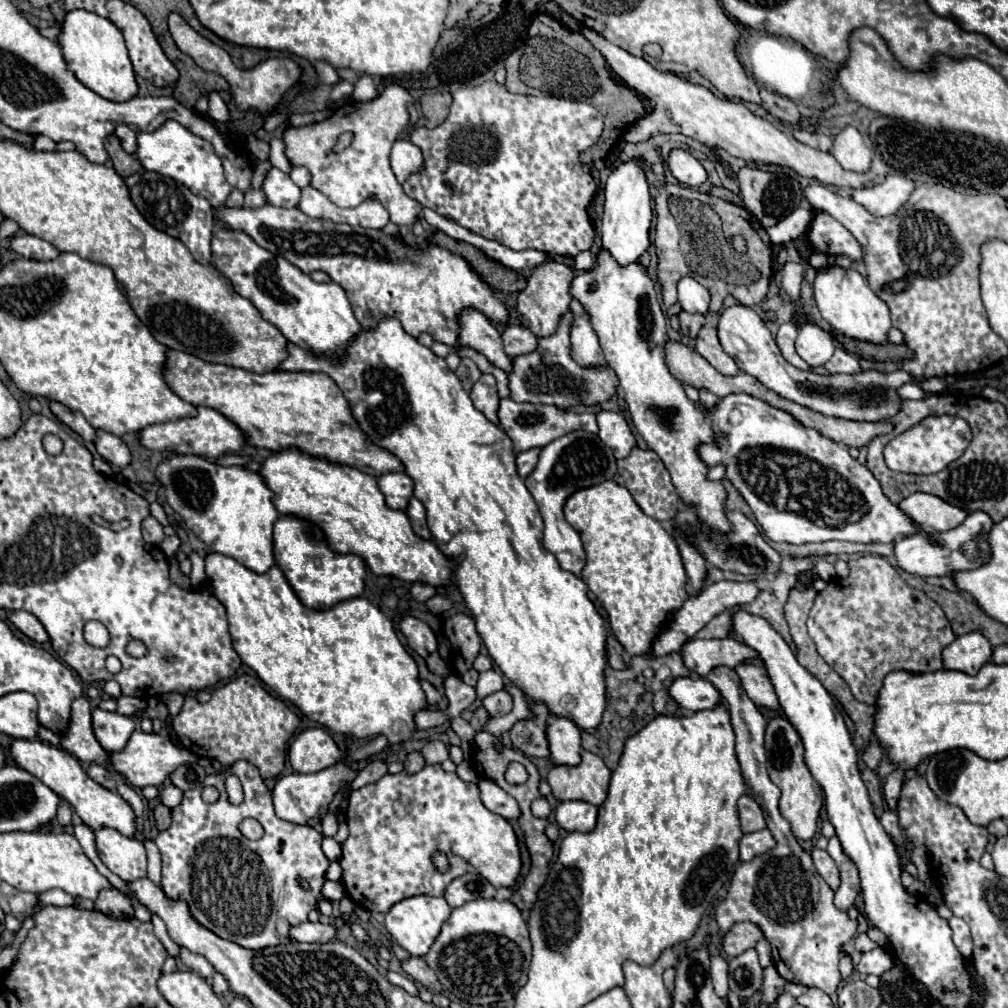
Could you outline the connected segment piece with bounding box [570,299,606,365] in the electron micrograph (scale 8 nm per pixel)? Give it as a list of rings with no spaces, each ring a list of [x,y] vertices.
[[[572,299],[570,311],[574,313],[574,323],[570,331],[572,339],[572,357],[580,365],[606,365],[604,353],[598,345],[598,337],[592,331],[592,325],[588,321],[588,315],[584,313],[582,305]]]

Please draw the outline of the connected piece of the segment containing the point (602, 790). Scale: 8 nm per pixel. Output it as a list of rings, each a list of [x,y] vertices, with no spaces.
[[[582,751],[582,763],[576,767],[552,765],[548,771],[548,783],[558,801],[584,799],[592,805],[600,805],[606,799],[608,781],[610,769],[602,757],[590,751]]]

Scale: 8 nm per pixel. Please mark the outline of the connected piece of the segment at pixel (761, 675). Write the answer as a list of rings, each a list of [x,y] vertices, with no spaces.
[[[740,663],[734,667],[734,671],[738,673],[744,691],[748,693],[748,697],[754,701],[756,707],[768,707],[768,709],[780,709],[778,705],[778,697],[774,693],[774,687],[766,675],[766,669],[758,663]]]

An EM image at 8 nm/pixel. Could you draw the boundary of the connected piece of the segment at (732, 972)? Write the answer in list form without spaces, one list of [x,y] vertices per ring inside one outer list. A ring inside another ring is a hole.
[[[748,949],[742,955],[728,959],[730,989],[740,995],[740,999],[750,999],[762,987],[762,967],[758,963],[756,949]]]

